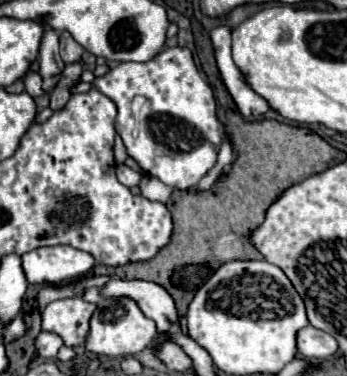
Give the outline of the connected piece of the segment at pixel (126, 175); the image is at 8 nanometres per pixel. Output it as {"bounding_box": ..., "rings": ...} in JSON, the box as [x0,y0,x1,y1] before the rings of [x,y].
{"bounding_box":[116,164,140,188],"rings":[[[120,164],[120,166],[116,168],[116,176],[118,176],[118,180],[120,180],[124,186],[128,186],[128,188],[138,186],[138,182],[140,182],[140,174],[134,172],[134,170],[130,170],[126,164]]]}

